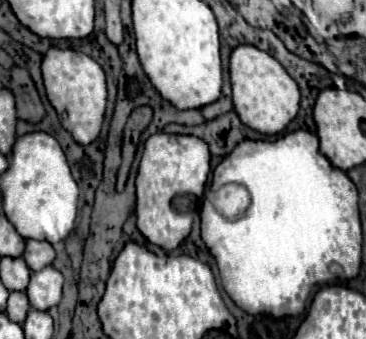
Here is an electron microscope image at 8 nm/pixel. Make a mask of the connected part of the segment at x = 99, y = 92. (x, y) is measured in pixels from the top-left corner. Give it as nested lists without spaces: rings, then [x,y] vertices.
[[[49,48],[49,52],[43,58],[41,70],[43,70],[47,98],[51,106],[57,110],[63,128],[73,136],[77,144],[81,146],[91,144],[101,132],[105,104],[107,104],[107,84],[103,68],[83,52],[69,48],[65,50]]]

